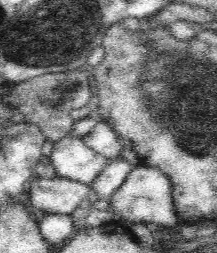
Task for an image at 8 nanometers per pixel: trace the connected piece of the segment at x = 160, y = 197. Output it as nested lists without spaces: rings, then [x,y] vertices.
[[[140,163],[133,166],[124,183],[112,193],[108,201],[109,210],[117,213],[130,223],[158,223],[162,227],[176,227],[179,224],[178,214],[172,200],[172,184],[170,178],[161,169],[145,166]]]

